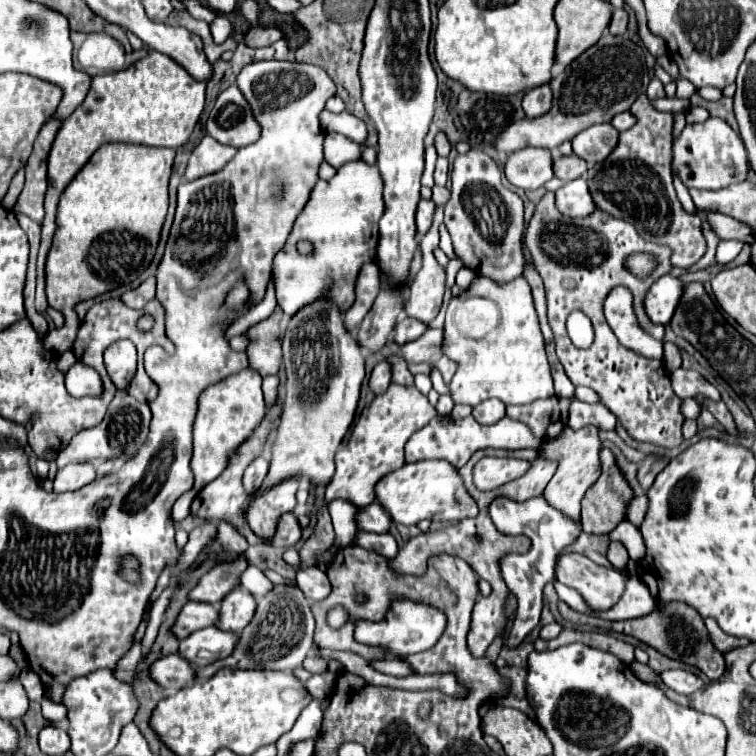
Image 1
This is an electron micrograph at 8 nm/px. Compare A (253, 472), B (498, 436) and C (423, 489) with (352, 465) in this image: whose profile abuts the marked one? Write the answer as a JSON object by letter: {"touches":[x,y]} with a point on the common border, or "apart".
{"A":"apart","B":{"touches":[412,436]},"C":{"touches":[384,476]}}

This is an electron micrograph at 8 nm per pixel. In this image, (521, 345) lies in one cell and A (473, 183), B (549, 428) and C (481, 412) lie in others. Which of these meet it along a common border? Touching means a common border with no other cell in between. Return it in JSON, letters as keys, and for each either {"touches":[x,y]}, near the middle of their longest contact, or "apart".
{"A":{"touches":[495,279]},"B":{"touches":[530,402]},"C":{"touches":[490,398]}}

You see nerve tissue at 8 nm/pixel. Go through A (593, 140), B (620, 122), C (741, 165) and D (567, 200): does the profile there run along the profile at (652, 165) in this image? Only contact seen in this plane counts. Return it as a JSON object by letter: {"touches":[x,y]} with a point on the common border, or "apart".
{"A":{"touches":[609,153]},"B":{"touches":[633,125]},"C":{"touches":[672,158]},"D":{"touches":[589,193]}}

